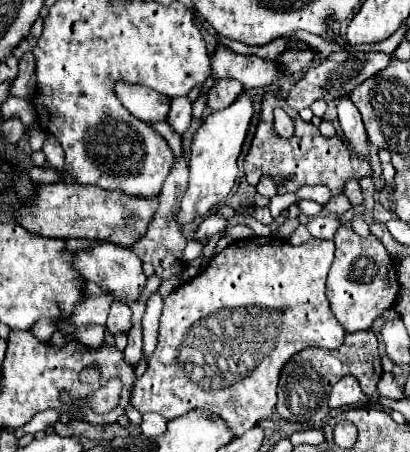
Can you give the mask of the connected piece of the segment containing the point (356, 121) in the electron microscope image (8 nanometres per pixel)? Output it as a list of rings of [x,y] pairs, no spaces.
[[[345,95],[337,101],[337,113],[339,113],[339,123],[341,123],[341,129],[345,133],[345,139],[355,149],[355,153],[365,159],[367,157],[367,145],[365,145],[367,133],[363,127],[361,115],[359,115],[357,107],[351,103],[349,95]]]

